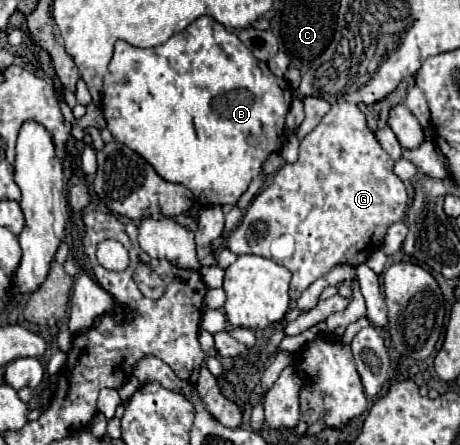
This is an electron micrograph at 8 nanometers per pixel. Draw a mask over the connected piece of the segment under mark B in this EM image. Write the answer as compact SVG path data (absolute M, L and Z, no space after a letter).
M201 16L193 24L189 24L183 32L175 34L165 44L155 46L155 48L135 48L135 46L127 44L127 42L117 42L113 58L109 62L109 70L105 74L101 110L103 110L103 116L107 120L107 128L113 134L113 138L117 142L129 146L137 154L141 154L157 170L157 174L161 178L165 178L167 182L187 186L201 206L217 206L217 204L223 206L223 204L237 204L237 200L245 194L251 180L257 174L263 172L265 160L273 152L279 152L283 148L283 142L285 142L285 116L289 112L289 102L285 98L285 92L279 88L277 76L267 68L265 62L259 62L251 54L251 50L231 30L227 30L223 24L215 22L209 16Z

